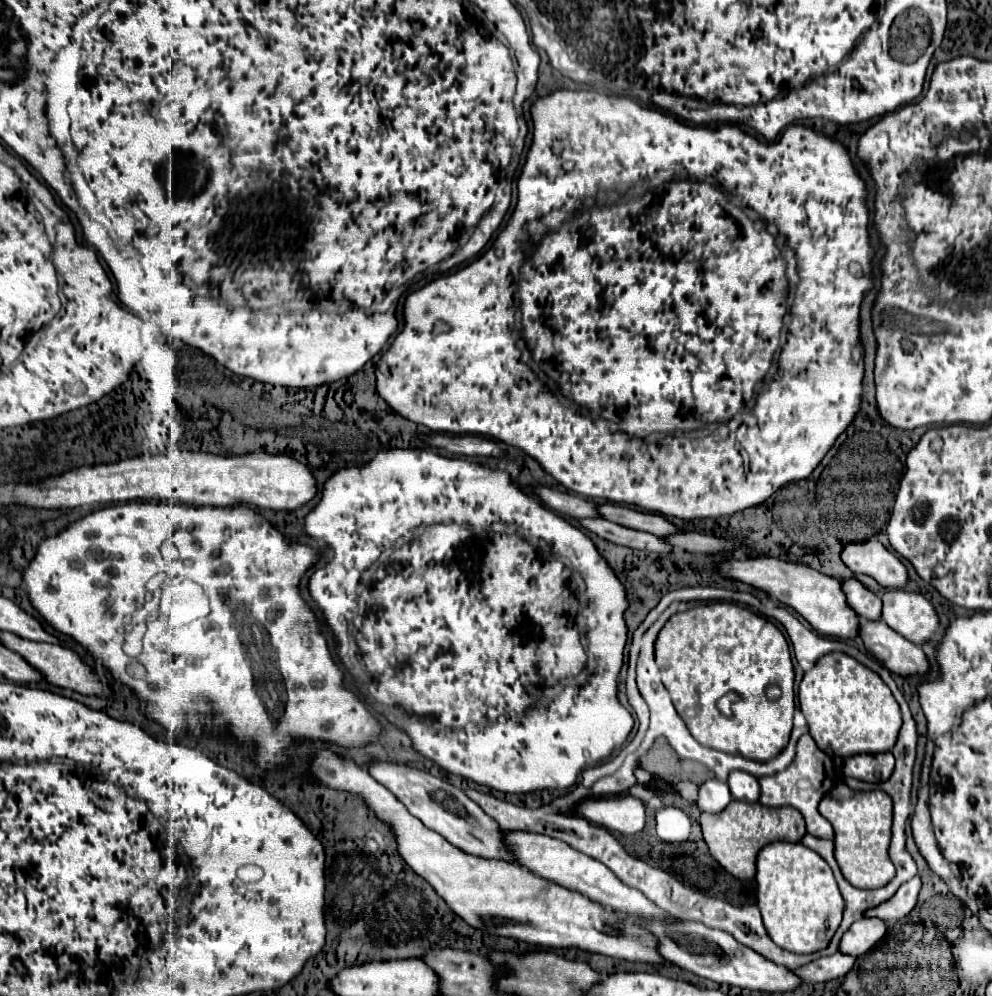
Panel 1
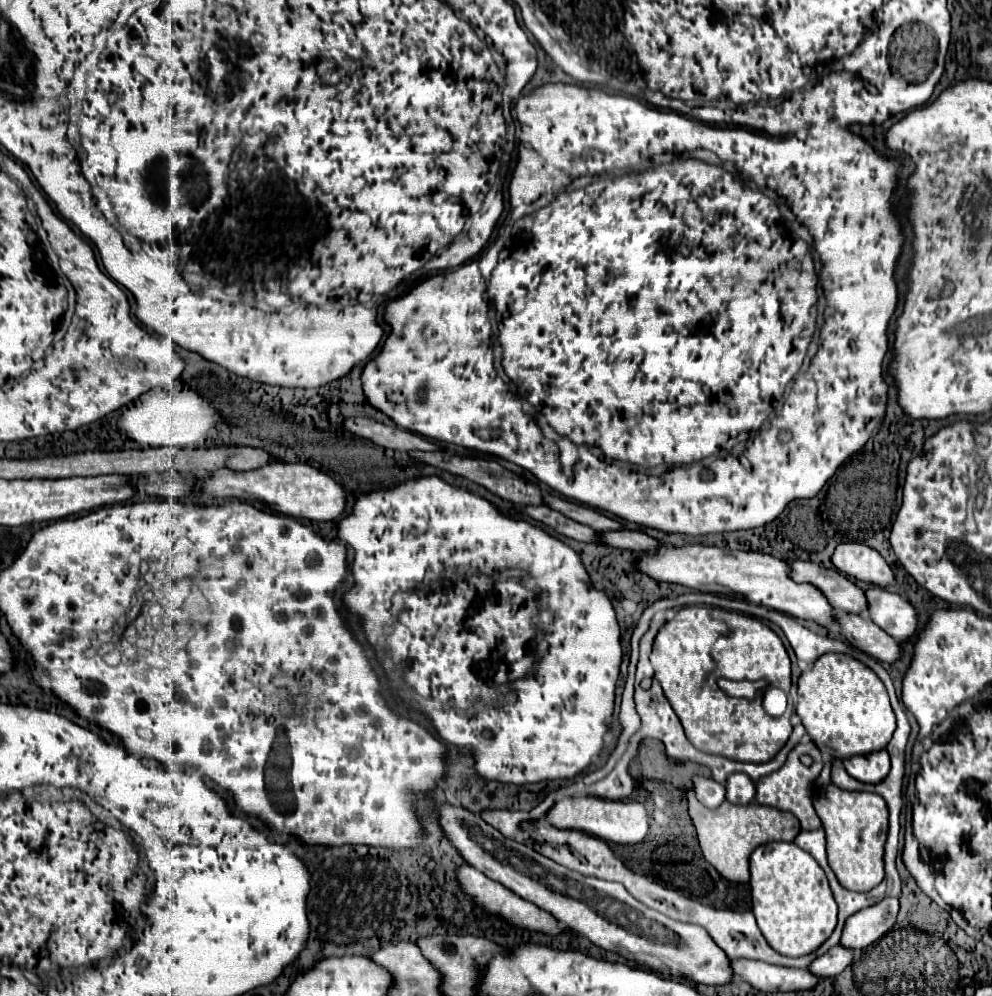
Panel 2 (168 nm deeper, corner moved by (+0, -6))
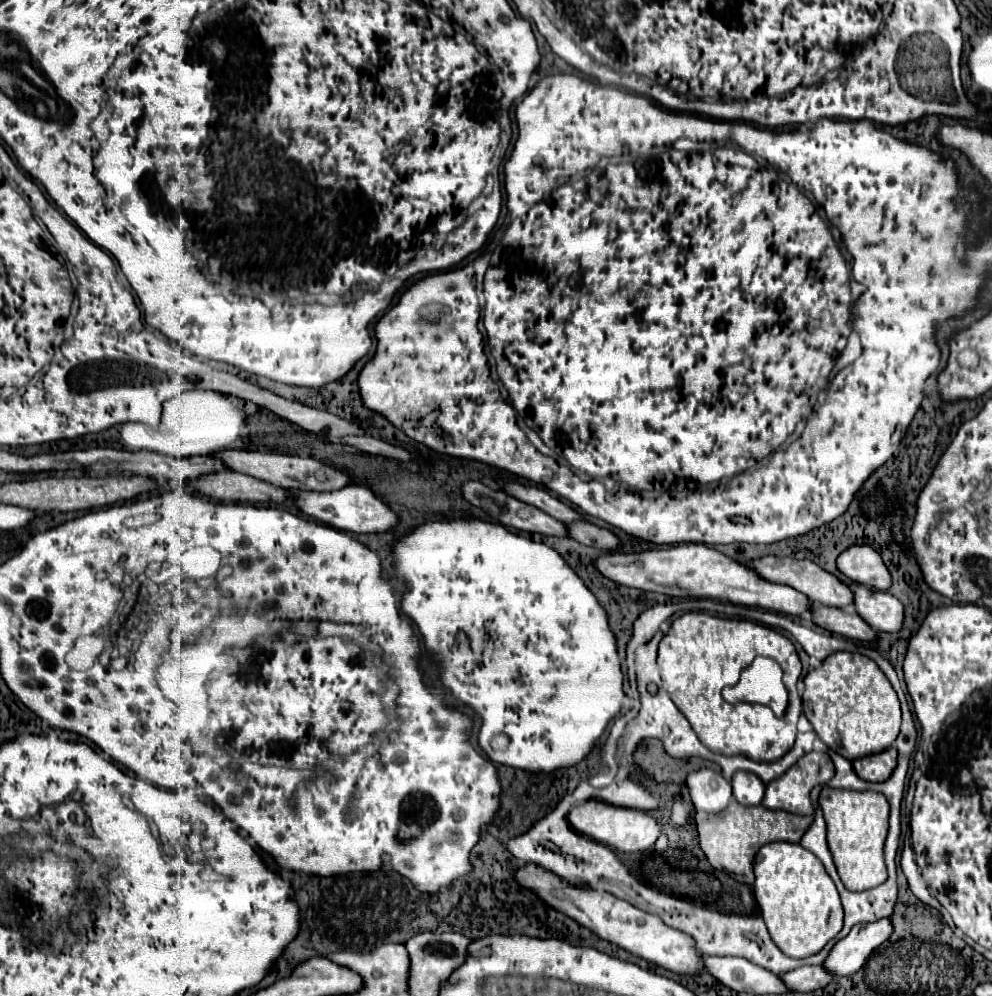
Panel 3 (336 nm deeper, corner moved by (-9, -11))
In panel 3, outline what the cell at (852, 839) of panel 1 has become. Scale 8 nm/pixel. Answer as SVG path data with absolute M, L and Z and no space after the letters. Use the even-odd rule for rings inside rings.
M822 787L818 803L824 811L828 827L828 847L834 855L834 865L846 889L864 891L872 889L886 879L884 865L884 839L888 833L888 801L882 793L876 791L850 791L850 789L832 789Z

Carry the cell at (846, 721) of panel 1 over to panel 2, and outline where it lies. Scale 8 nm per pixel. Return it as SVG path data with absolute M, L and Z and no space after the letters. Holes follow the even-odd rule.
M823 654L811 670L799 678L797 716L807 734L829 758L851 758L871 754L889 744L895 732L895 714L887 690L877 674L855 658L845 654Z

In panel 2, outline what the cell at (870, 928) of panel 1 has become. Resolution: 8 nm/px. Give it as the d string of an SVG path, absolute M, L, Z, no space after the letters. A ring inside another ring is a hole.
M837 944L837 946L833 946L827 954L823 954L821 958L817 958L817 960L809 966L809 970L811 970L813 974L819 974L821 978L835 976L835 974L839 974L845 966L851 964L853 952L855 952L855 950L845 948L843 944Z

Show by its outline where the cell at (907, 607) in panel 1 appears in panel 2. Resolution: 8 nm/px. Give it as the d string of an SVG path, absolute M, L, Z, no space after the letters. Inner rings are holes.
M871 588L865 594L869 600L871 620L889 636L905 644L917 634L917 610L909 600L891 594L885 588Z

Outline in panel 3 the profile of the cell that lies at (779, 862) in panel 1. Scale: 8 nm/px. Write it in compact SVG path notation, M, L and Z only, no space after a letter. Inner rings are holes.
M768 843L754 857L754 897L772 941L794 959L818 953L842 929L842 903L816 855L798 843Z

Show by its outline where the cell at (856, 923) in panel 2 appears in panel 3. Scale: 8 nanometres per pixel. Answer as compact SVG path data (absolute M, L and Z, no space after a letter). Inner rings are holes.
M890 919L856 925L852 927L850 935L840 939L832 947L828 959L822 965L834 977L848 977L856 973L872 955L872 951L880 947L890 935L892 935Z

